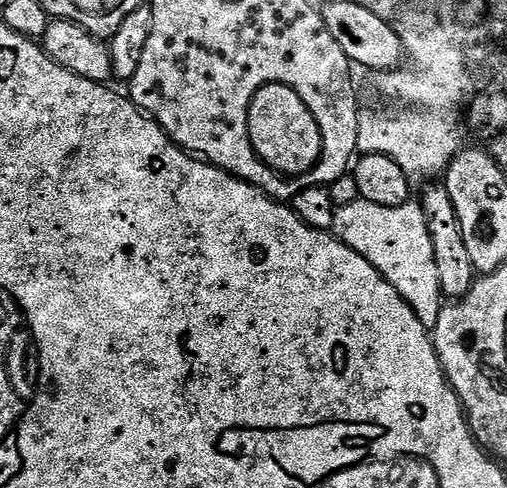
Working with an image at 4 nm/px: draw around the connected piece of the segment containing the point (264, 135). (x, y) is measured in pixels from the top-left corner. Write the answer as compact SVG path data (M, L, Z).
M267 83L255 91L247 118L250 143L264 164L284 177L306 176L318 166L323 154L323 134L313 113L296 91L280 83Z

